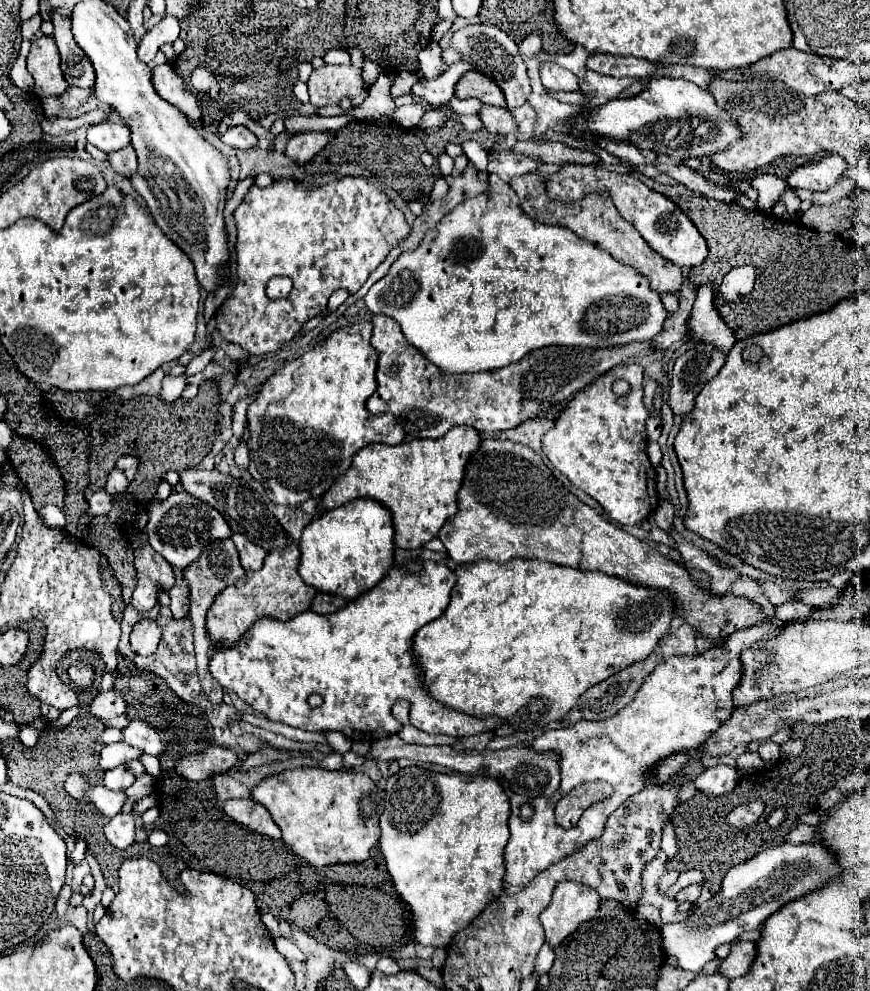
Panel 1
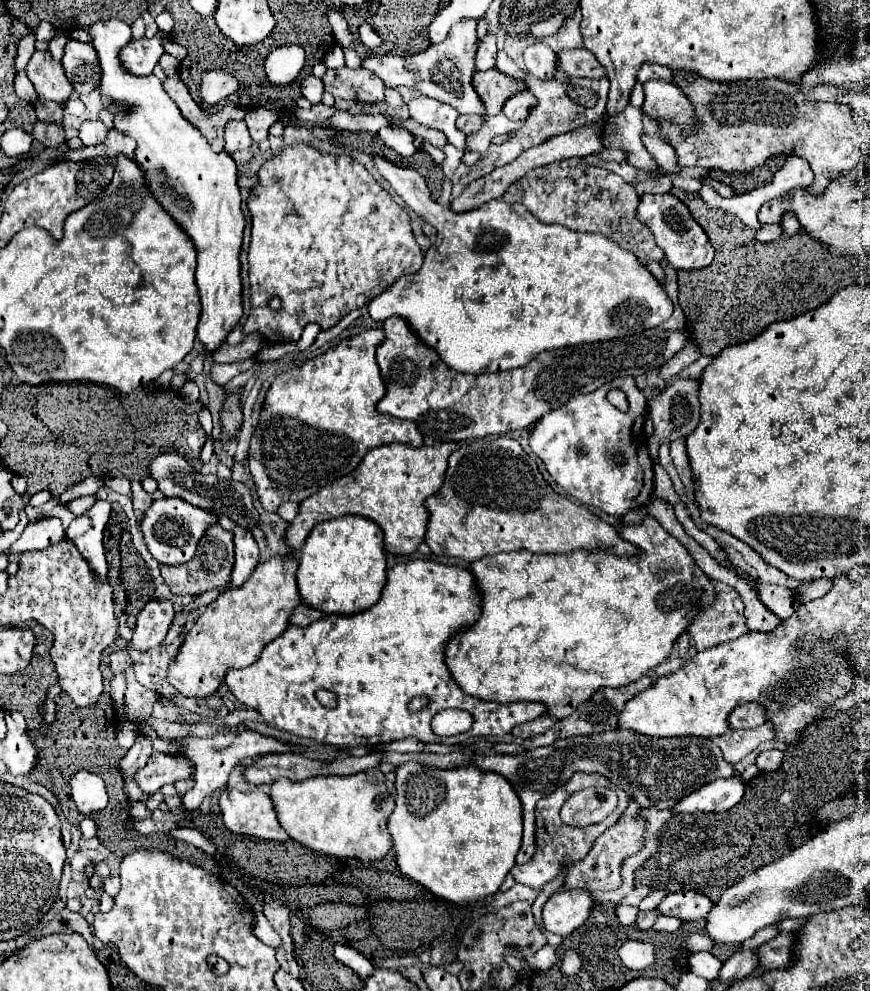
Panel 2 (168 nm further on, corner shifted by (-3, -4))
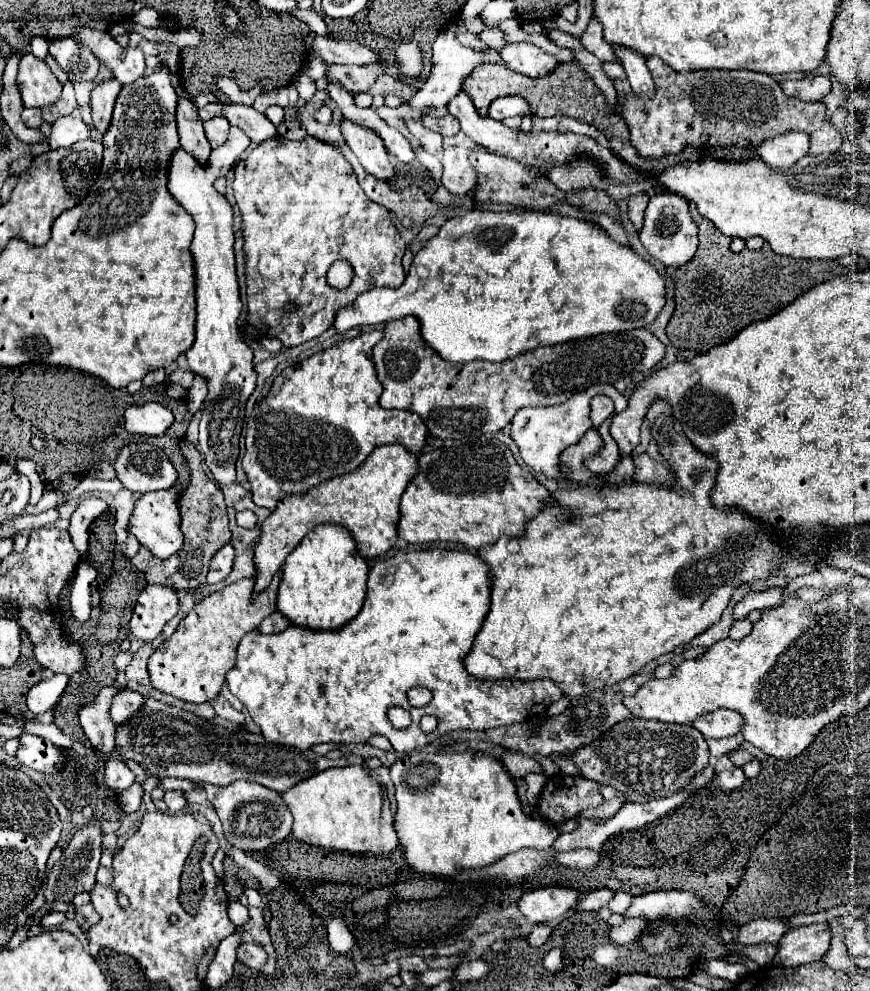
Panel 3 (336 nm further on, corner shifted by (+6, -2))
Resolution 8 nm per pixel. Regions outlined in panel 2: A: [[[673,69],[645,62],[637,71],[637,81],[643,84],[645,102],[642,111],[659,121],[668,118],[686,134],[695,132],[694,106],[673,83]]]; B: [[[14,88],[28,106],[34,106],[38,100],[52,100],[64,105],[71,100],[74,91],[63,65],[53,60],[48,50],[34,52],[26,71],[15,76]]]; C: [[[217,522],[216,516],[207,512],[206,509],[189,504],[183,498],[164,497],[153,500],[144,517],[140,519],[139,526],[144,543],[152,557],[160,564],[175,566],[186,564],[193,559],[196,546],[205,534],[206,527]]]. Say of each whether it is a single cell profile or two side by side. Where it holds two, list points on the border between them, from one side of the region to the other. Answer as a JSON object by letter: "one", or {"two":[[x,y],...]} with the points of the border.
{"A":{"two":[[672,82],[654,78],[648,79],[643,84]]},"B":{"two":[[26,71],[25,75],[38,99]]},"C":"one"}

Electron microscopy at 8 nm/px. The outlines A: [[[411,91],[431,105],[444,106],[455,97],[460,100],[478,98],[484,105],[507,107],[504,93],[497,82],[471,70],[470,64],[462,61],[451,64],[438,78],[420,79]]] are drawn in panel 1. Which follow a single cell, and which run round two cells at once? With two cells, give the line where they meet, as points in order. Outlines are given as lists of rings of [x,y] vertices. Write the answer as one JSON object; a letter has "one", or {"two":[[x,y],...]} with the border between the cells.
{"A":{"two":[[471,70],[466,71],[455,83],[454,96]]}}

